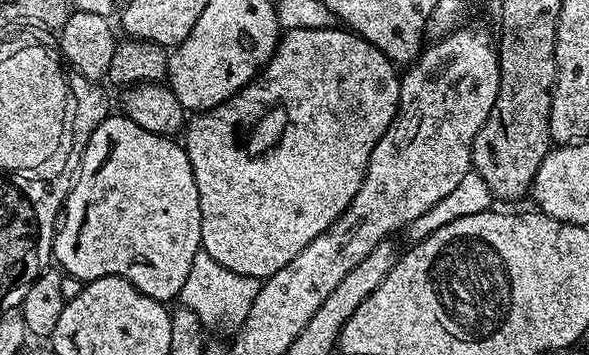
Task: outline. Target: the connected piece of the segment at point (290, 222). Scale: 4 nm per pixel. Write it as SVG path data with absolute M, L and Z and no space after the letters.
M274 50L264 66L260 68L259 77L250 79L226 103L220 103L218 107L210 107L208 111L194 114L189 128L185 131L183 146L191 161L191 169L199 193L201 245L204 251L215 257L219 265L258 281L268 279L270 275L283 269L283 265L295 261L295 257L299 257L299 253L303 253L303 249L307 249L307 245L311 245L315 237L322 235L346 211L355 193L359 193L363 185L363 177L367 173L367 165L371 161L371 153L383 137L383 133L387 133L391 121L396 117L399 104L400 97L395 97L395 89L375 89L375 79L335 79L335 73L329 73L329 63L279 61L279 53Z

